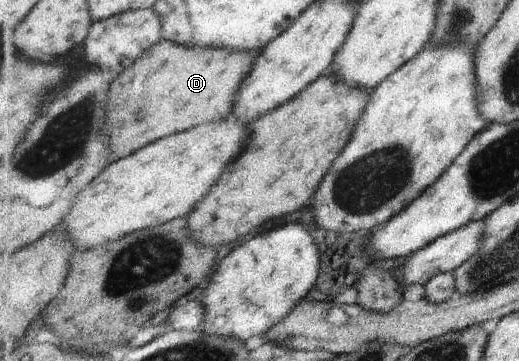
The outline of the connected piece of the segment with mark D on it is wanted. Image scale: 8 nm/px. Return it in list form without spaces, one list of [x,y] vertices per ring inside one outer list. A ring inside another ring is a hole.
[[[160,41],[152,46],[131,68],[124,69],[115,78],[108,92],[109,162],[199,124],[227,118],[236,103],[236,92],[259,54],[261,52],[192,49],[171,41]],[[127,78],[131,78],[131,84]]]

